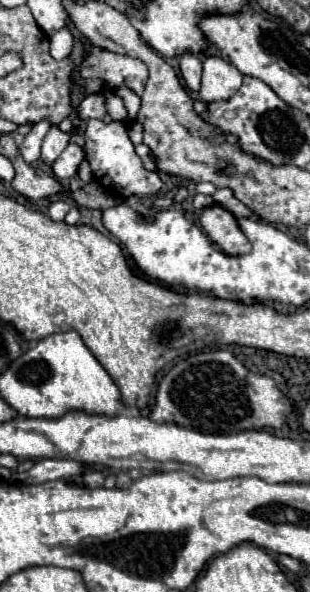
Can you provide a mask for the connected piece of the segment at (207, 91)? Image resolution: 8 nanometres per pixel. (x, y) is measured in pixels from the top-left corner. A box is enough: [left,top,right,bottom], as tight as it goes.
[200,56,242,102]

